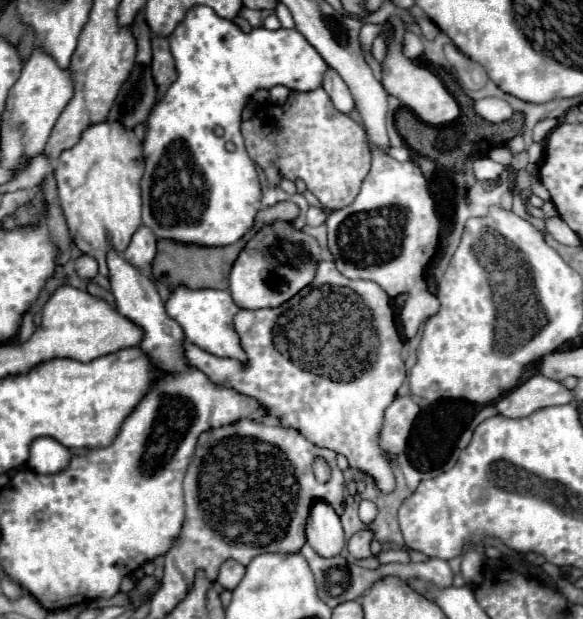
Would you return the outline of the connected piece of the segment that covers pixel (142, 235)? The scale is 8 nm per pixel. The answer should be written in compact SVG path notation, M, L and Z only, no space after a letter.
M140 225L138 231L134 233L130 245L126 247L126 251L122 255L134 267L144 269L146 265L152 263L152 259L156 255L156 243L158 243L158 239L156 239L154 231L146 229L146 225Z

